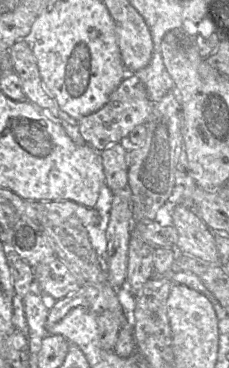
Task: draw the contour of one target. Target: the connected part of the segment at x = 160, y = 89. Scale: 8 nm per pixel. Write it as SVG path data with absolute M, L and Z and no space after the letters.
M160 47L153 49L149 64L135 75L143 83L153 104L159 102L165 94L174 89L174 81L166 70Z

